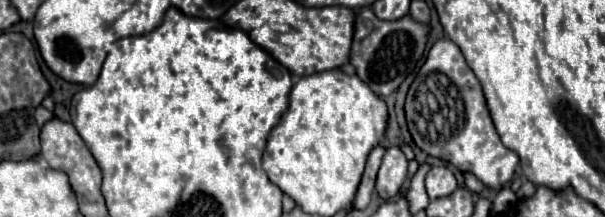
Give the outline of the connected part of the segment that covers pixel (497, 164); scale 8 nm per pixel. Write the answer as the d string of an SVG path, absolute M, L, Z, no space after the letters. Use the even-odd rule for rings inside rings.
M447 38L437 40L419 68L405 98L405 118L413 142L429 156L455 166L461 174L475 174L487 188L499 190L511 182L519 156L505 148L485 106L483 90L467 66L459 46Z

